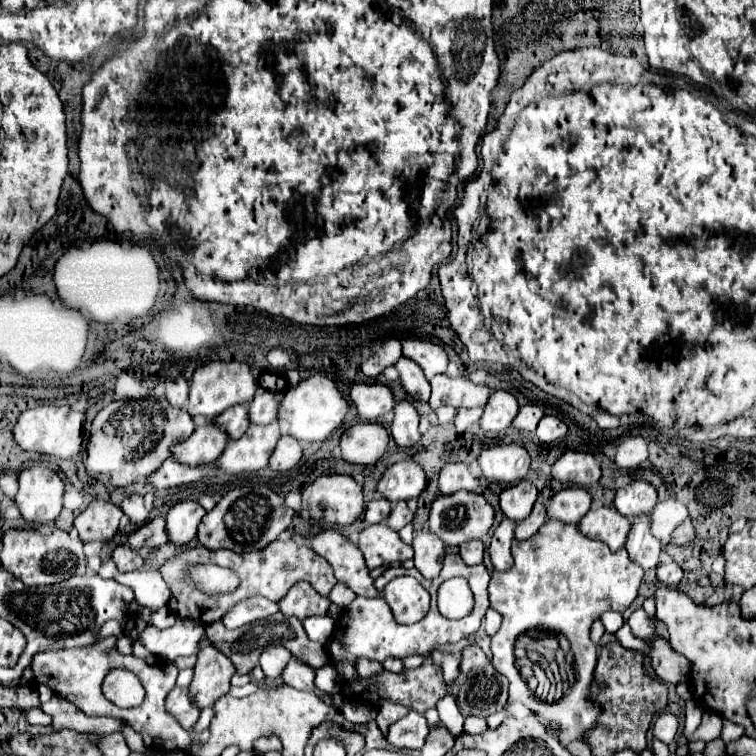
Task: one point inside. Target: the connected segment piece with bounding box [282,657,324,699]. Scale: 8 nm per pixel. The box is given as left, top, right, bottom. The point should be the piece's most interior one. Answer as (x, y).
(298, 675)

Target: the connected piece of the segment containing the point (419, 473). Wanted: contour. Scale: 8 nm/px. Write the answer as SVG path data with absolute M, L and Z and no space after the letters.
M400 461L390 465L378 481L378 491L392 503L414 499L426 487L424 469L414 461Z

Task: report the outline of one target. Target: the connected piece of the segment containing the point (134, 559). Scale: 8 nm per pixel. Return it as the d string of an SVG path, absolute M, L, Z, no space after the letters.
M128 545L116 547L114 553L112 553L112 559L114 559L114 563L116 563L116 567L118 567L120 573L142 569L142 563L144 563L142 557L134 549L130 549Z

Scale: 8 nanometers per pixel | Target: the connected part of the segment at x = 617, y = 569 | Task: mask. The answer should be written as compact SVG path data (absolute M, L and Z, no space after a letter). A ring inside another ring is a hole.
M546 521L534 537L530 537L526 541L514 541L512 557L514 557L512 569L508 569L504 573L494 571L492 579L490 579L490 587L488 587L490 605L492 605L492 609L496 609L502 615L502 627L492 637L492 665L502 675L506 675L506 679L510 681L508 701L510 703L520 701L530 711L542 715L544 719L556 721L560 725L560 743L566 745L574 739L582 739L584 733L596 725L596 719L600 715L598 705L588 701L588 687L592 683L594 667L596 667L596 659L598 659L596 647L590 641L590 627L596 619L600 619L600 615L604 611L626 611L632 605L632 601L638 595L638 587L640 587L644 571L640 569L640 565L636 565L628 559L628 553L624 549L620 549L618 553L612 553L604 543L582 535L576 525L564 525L560 521ZM530 629L542 629L542 631L550 631L556 635L564 635L570 643L574 661L572 661L572 665L568 665L566 681L560 679L560 691L556 691L556 693L554 691L536 693L536 691L528 689L526 681L520 677L520 671L516 669L514 643L516 643L518 635L522 635Z

